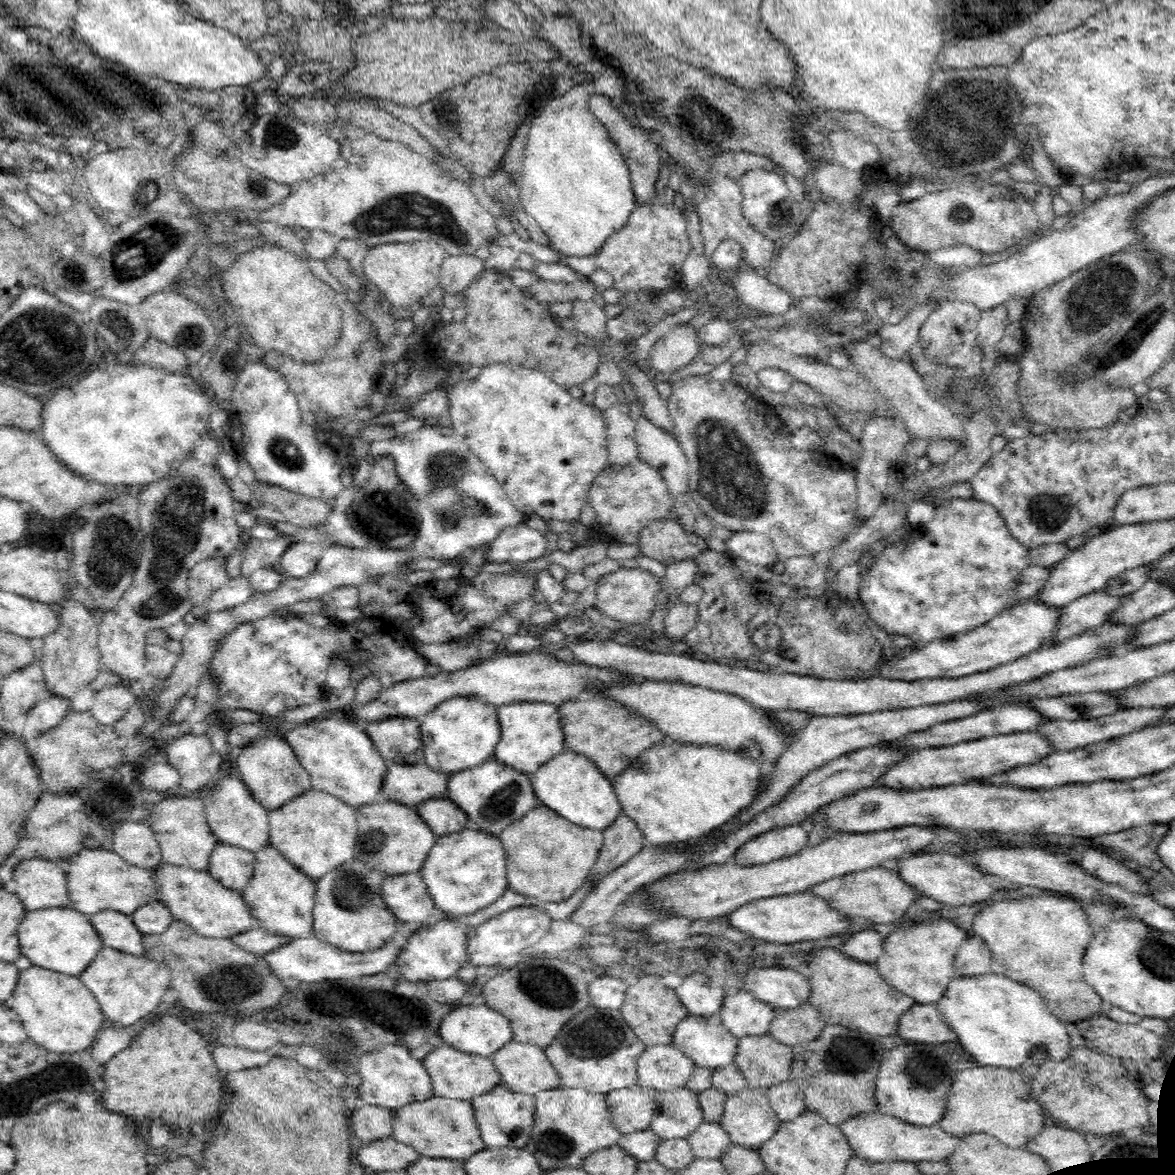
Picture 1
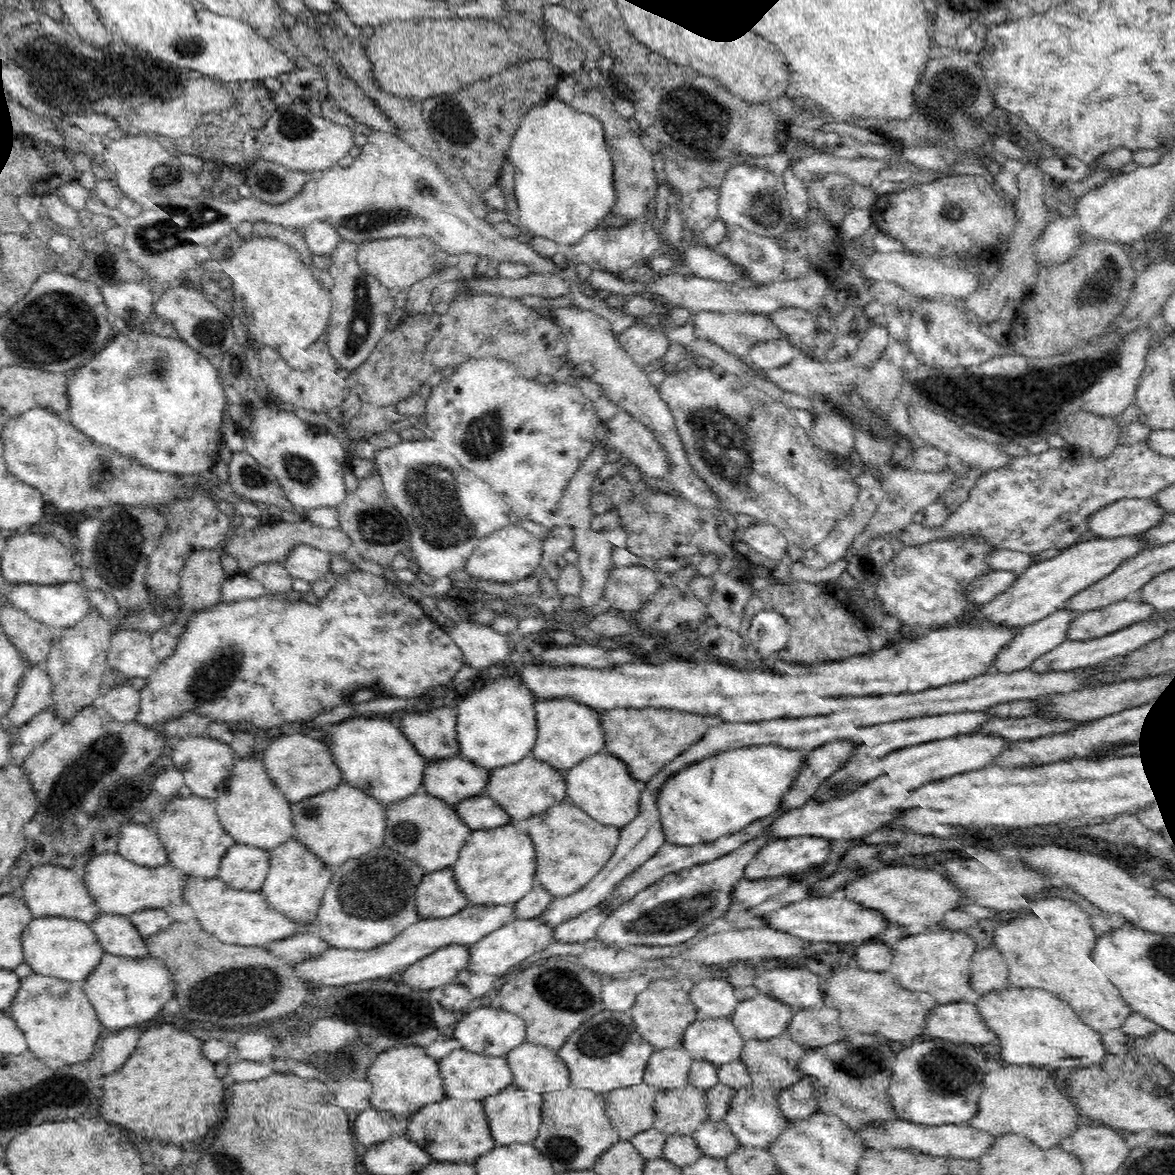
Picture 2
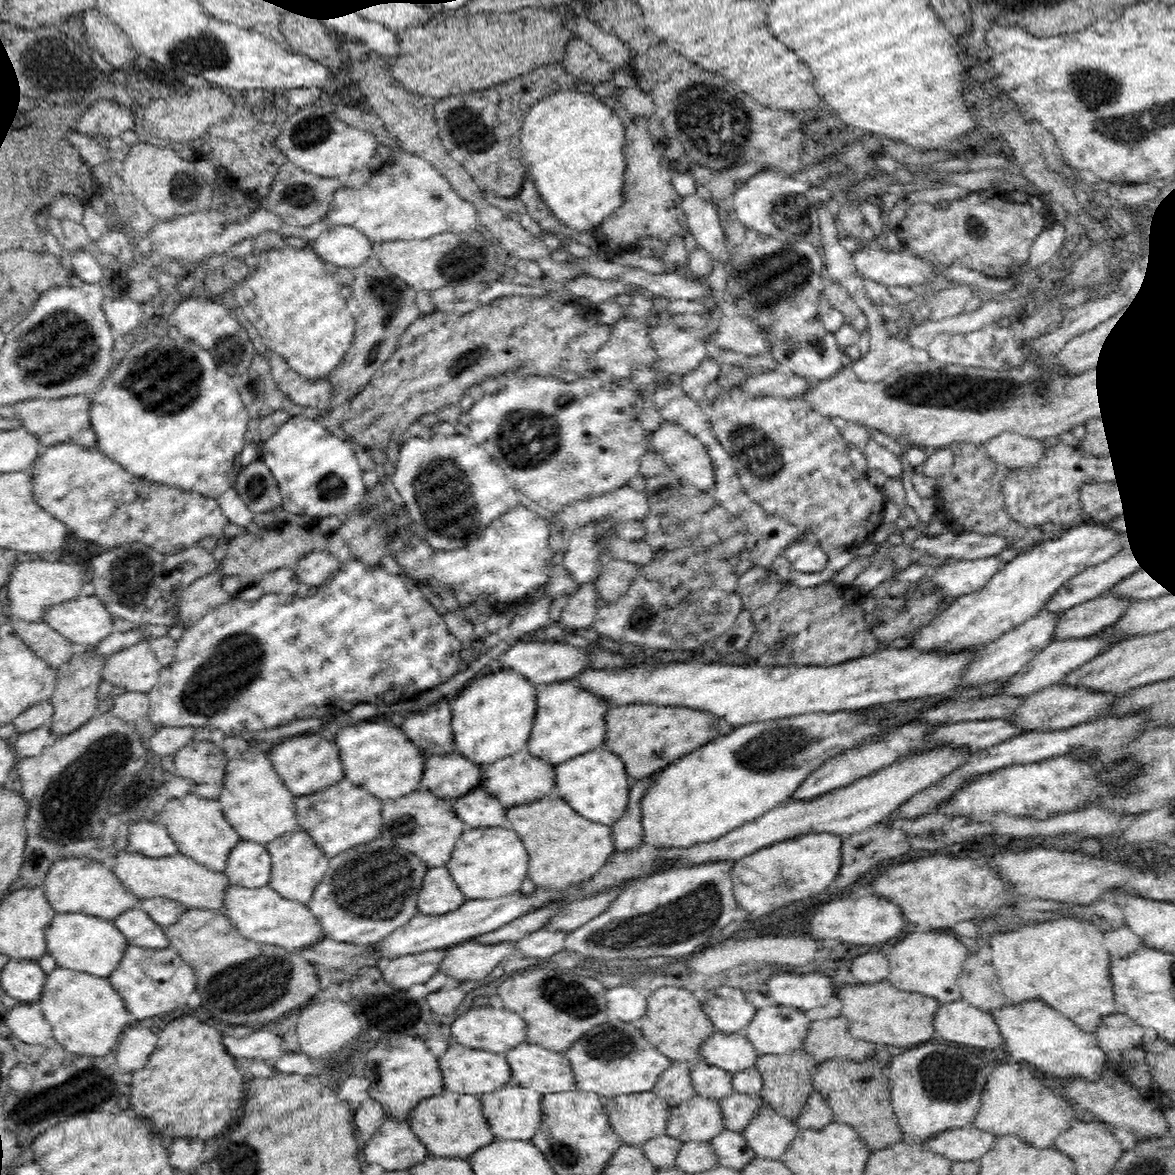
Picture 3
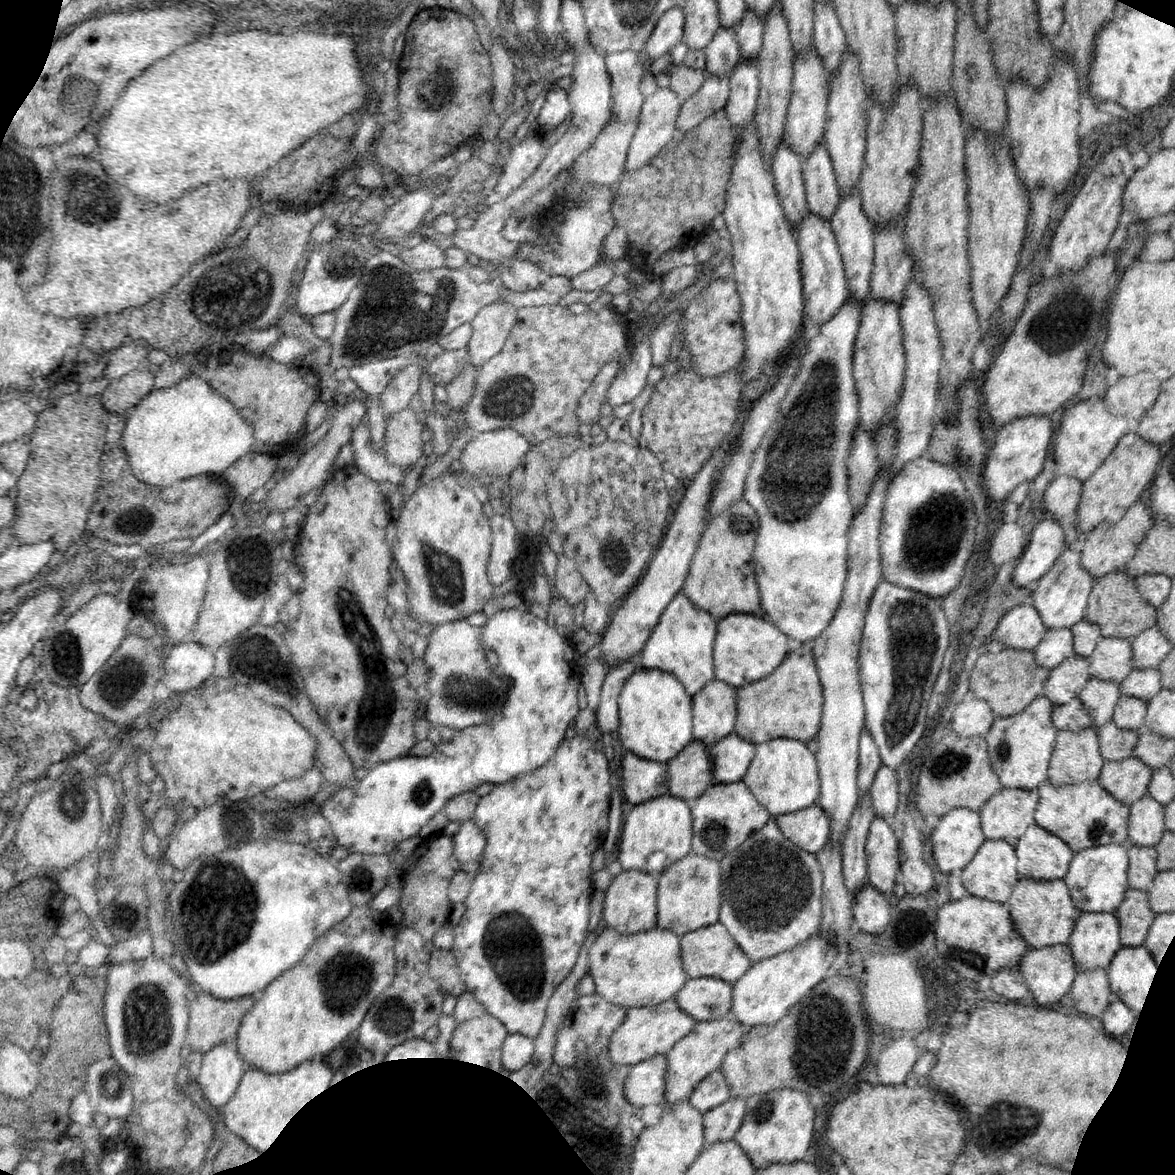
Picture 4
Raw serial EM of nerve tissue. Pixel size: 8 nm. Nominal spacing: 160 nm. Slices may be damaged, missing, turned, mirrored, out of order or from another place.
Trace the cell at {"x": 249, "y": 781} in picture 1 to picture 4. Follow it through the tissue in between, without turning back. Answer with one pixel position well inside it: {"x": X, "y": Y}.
{"x": 629, "y": 906}

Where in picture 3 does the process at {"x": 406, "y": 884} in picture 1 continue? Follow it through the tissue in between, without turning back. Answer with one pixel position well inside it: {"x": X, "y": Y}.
{"x": 439, "y": 894}

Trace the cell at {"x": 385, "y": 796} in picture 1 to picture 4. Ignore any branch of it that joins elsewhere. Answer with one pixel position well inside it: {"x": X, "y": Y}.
{"x": 690, "y": 774}

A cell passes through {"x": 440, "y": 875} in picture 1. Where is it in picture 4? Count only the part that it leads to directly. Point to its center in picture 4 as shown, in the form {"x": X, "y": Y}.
{"x": 784, "y": 775}

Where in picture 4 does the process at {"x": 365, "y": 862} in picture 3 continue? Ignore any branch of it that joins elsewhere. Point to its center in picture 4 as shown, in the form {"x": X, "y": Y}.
{"x": 772, "y": 887}

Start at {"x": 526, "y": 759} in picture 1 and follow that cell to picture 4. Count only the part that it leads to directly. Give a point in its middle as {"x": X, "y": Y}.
{"x": 683, "y": 643}

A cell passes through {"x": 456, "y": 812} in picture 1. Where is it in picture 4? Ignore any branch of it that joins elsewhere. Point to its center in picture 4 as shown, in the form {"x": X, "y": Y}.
{"x": 731, "y": 758}

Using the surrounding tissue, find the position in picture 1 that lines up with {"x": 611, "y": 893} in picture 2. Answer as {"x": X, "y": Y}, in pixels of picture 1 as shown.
{"x": 597, "y": 890}

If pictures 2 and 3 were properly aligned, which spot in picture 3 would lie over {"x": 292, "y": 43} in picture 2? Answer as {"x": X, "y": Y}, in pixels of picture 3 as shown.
{"x": 298, "y": 49}

